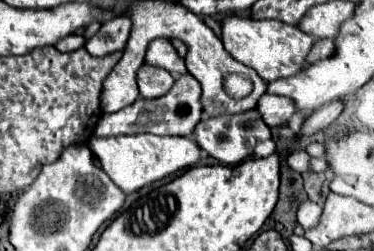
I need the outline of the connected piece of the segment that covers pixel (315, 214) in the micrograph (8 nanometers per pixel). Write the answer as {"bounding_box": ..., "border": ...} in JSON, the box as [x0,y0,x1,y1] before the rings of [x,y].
{"bounding_box":[297,201,321,229],"border":[[[301,201],[297,207],[297,221],[303,229],[311,229],[319,223],[319,215],[321,215],[321,205],[313,203],[313,201]]]}

